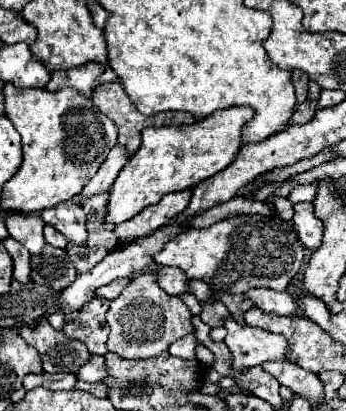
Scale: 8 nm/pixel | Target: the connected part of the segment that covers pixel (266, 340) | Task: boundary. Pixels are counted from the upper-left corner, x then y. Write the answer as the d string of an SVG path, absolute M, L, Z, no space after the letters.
M232 317L224 319L224 327L228 331L224 343L232 353L232 369L256 367L264 361L286 361L286 339L282 335L240 325Z

